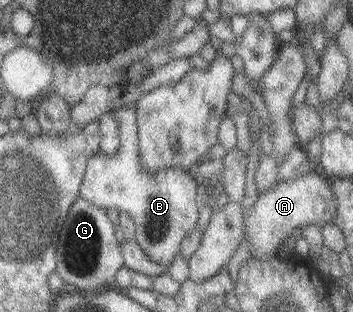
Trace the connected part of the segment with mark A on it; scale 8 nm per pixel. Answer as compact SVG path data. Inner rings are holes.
M310 171L296 179L277 181L265 192L259 192L253 204L243 212L242 231L248 244L247 259L276 256L280 244L291 238L290 233L306 224L331 223L335 203L329 188L330 178L320 171Z

